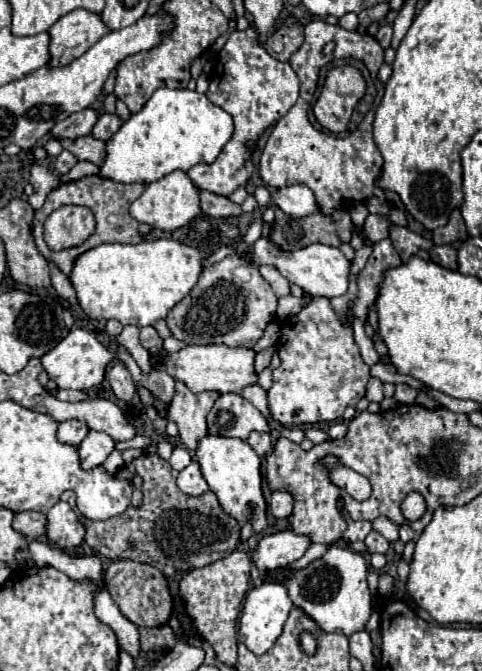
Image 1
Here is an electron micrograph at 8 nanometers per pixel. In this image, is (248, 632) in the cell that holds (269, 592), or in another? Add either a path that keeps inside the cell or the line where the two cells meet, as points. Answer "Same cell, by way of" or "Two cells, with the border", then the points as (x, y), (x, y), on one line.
Same cell, by way of (273, 604)

